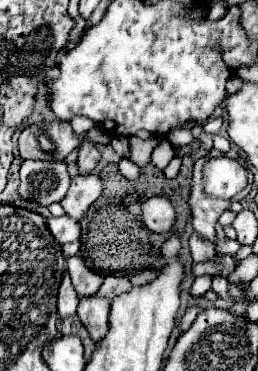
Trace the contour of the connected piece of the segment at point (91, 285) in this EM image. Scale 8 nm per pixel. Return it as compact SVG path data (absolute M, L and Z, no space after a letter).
M80 253L68 257L68 273L70 273L72 285L80 297L96 295L96 291L102 285L102 279L104 279L104 275L88 269L88 265L84 263L84 257Z

